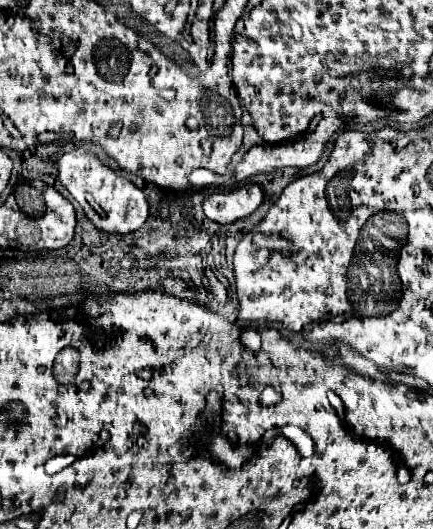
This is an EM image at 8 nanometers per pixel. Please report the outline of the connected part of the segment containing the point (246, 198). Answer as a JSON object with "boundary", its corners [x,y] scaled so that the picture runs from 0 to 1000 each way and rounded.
{"boundary":[[[568,348],[522,371],[480,371],[471,378],[471,405],[503,423],[536,423],[577,408],[610,378],[600,348]]]}

